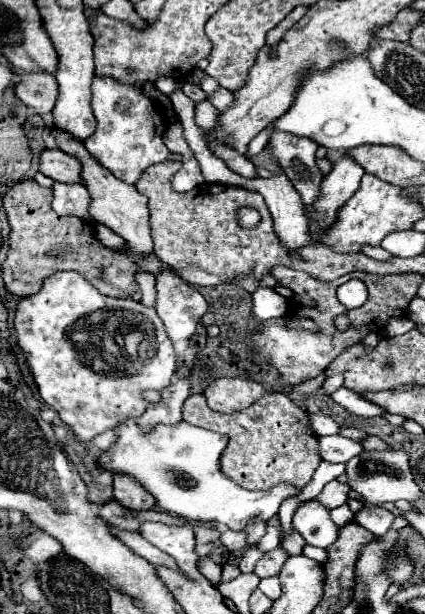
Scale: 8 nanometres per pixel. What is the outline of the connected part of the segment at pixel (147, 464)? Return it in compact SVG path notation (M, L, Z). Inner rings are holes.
M127 419L115 429L119 433L117 445L109 463L101 461L101 467L135 477L155 497L161 511L187 517L189 521L223 523L229 529L241 531L255 517L269 521L279 511L283 501L303 493L303 489L297 489L291 483L281 483L271 487L271 491L249 491L227 479L219 471L221 449L225 449L229 441L227 435L193 427L185 421L177 425L157 425L147 435L139 431L135 419Z

